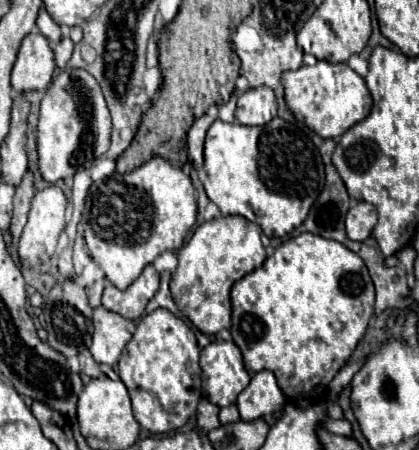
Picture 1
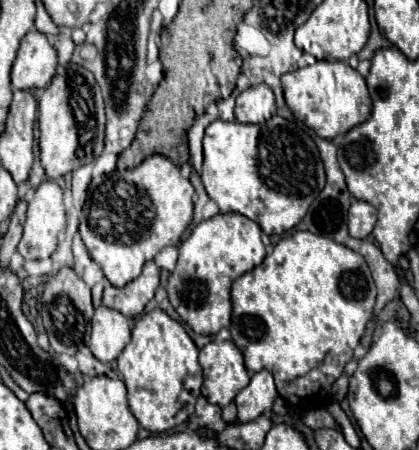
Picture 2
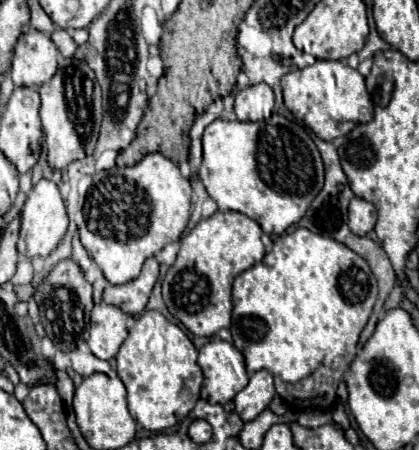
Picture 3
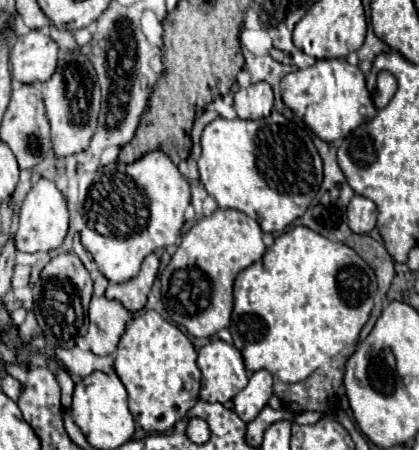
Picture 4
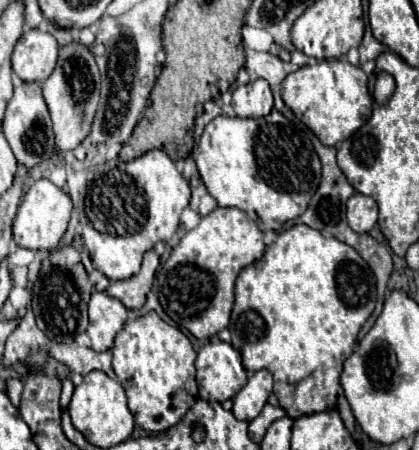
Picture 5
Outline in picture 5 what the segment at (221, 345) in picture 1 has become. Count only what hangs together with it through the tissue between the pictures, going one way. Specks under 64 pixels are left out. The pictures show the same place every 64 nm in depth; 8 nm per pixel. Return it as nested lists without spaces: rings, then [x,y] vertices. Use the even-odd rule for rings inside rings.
[[[214,340],[200,348],[196,358],[196,382],[202,400],[224,402],[234,398],[246,380],[240,352],[228,342]]]

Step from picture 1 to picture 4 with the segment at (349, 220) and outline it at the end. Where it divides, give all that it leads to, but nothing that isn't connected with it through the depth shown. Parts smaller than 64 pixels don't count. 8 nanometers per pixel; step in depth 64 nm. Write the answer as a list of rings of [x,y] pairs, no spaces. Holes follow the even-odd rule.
[[[354,196],[348,204],[348,226],[356,234],[368,234],[376,226],[376,204],[366,196]]]

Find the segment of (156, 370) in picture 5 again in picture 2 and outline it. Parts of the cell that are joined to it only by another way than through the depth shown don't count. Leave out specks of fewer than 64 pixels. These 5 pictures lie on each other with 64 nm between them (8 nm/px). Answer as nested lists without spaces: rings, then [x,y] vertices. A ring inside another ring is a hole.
[[[152,310],[144,314],[132,328],[132,340],[126,344],[118,356],[118,376],[128,390],[128,406],[138,420],[138,424],[150,432],[166,432],[174,426],[180,426],[194,412],[194,404],[200,396],[202,386],[202,368],[198,364],[198,348],[192,338],[186,334],[180,322],[172,320],[164,310]]]

